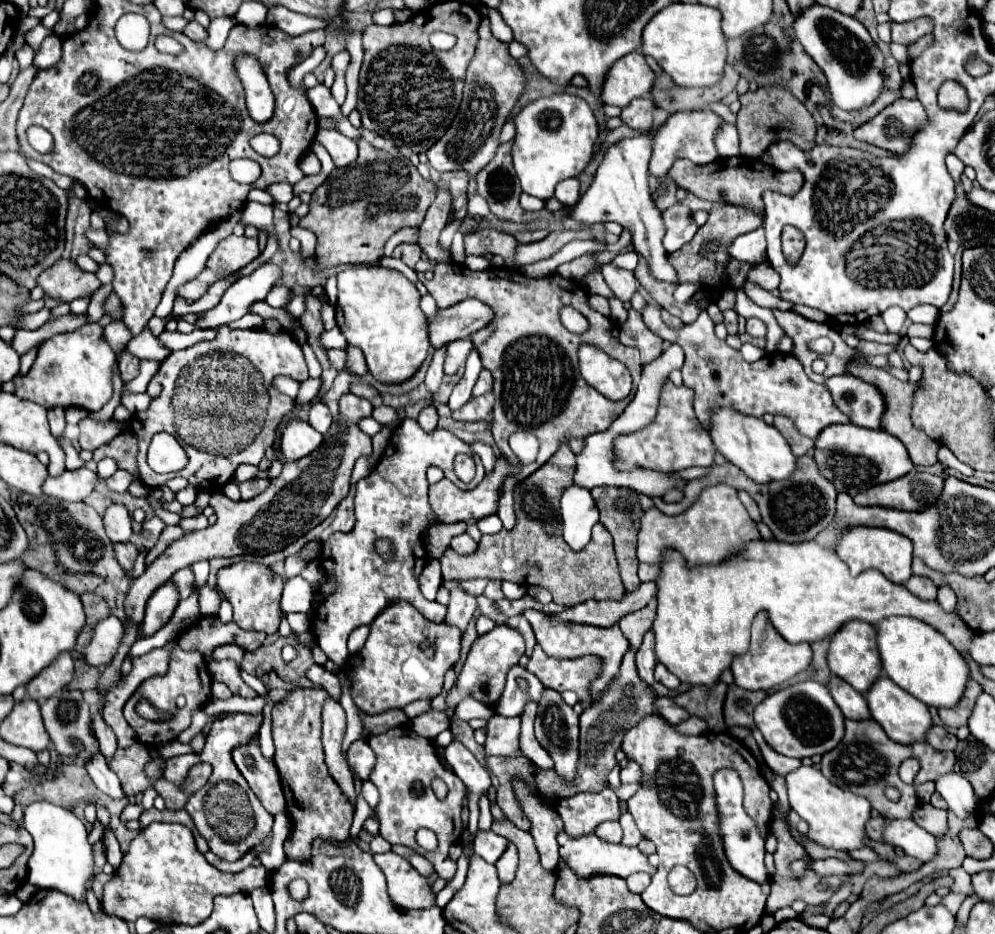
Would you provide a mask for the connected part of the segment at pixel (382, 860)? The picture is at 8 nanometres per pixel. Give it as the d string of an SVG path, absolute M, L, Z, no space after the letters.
M375 854L377 866L387 876L391 900L405 910L423 910L437 906L437 896L431 892L427 878L417 874L399 854Z

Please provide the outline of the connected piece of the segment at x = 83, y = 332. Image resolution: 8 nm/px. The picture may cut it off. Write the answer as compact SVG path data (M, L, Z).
M87 324L75 332L55 334L45 340L33 366L27 374L13 378L15 396L41 404L43 408L69 408L81 406L87 410L101 410L113 396L113 366L117 364L115 352L105 340L103 326Z

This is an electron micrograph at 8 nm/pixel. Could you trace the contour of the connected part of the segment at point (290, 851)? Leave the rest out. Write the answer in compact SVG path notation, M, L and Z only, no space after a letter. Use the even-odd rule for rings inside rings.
M323 688L293 690L289 698L281 700L279 712L273 718L275 764L281 774L283 792L287 800L287 816L291 818L291 836L285 840L285 854L299 862L309 862L311 844L315 838L347 840L355 808L345 798L337 782L327 772L321 746L321 712L325 700L331 698Z

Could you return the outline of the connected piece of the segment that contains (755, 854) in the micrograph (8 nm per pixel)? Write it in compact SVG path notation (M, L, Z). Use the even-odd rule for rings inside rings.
M719 770L715 774L715 794L717 794L717 808L721 816L721 840L725 846L725 854L729 856L731 866L747 876L749 880L757 884L769 884L769 872L765 868L763 856L765 856L765 838L759 834L755 822L745 814L743 810L743 786L739 780L739 774L735 770Z

